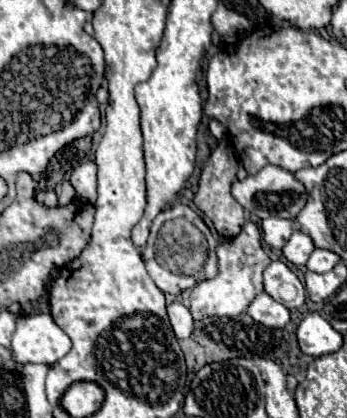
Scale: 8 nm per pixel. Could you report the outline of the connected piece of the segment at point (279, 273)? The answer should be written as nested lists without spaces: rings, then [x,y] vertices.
[[[271,261],[263,273],[265,291],[287,309],[299,309],[305,305],[305,285],[283,261]]]

